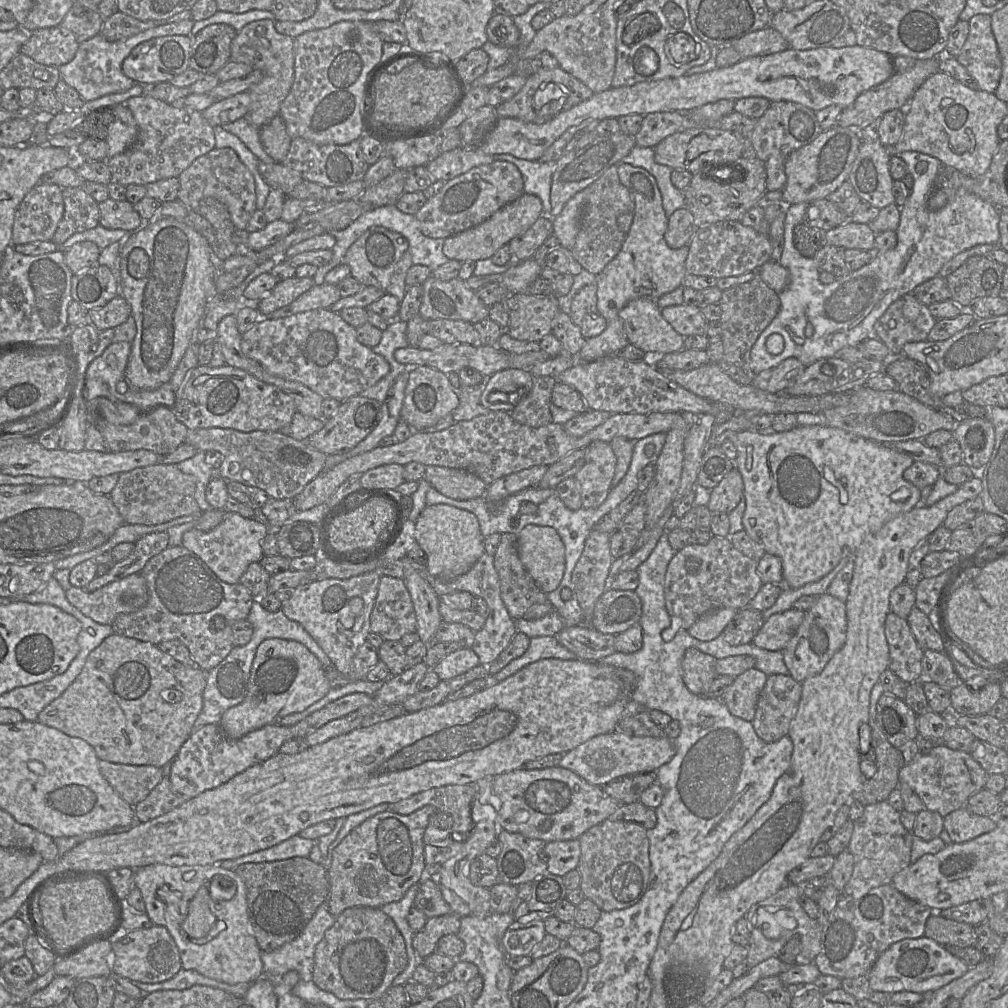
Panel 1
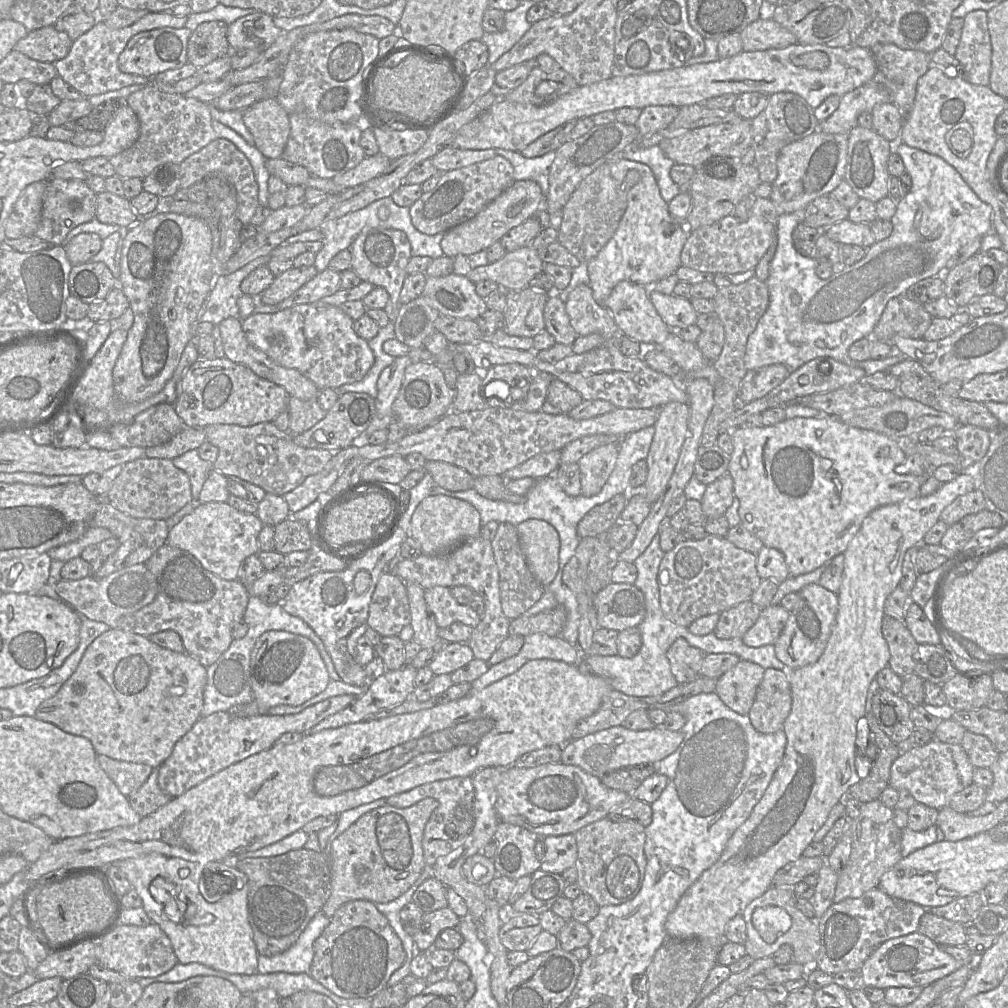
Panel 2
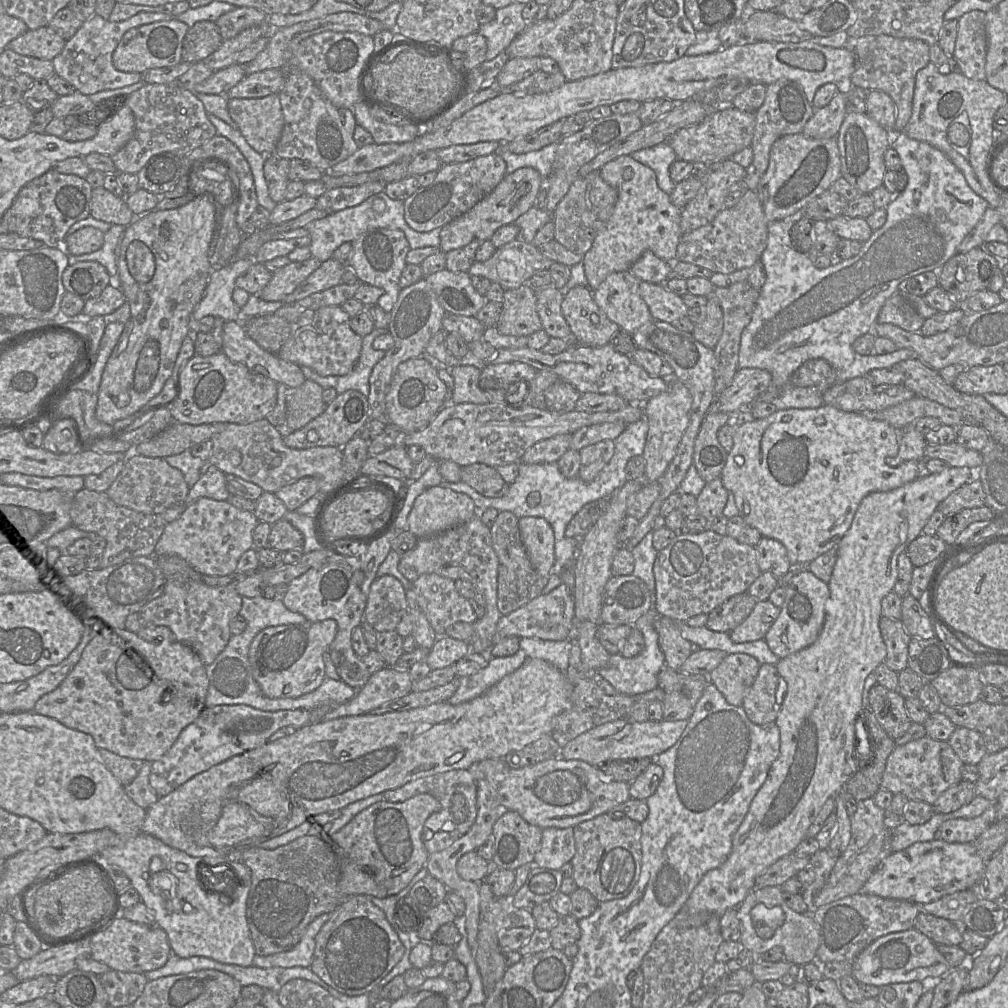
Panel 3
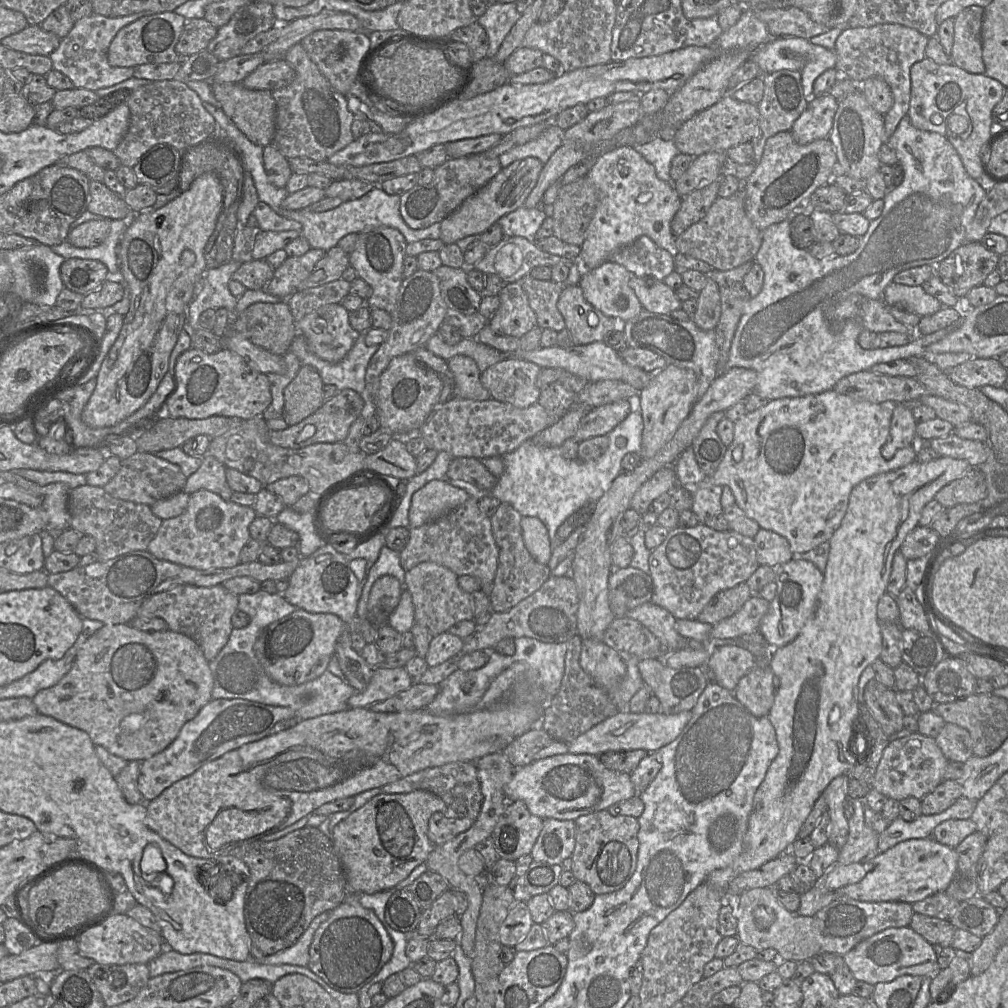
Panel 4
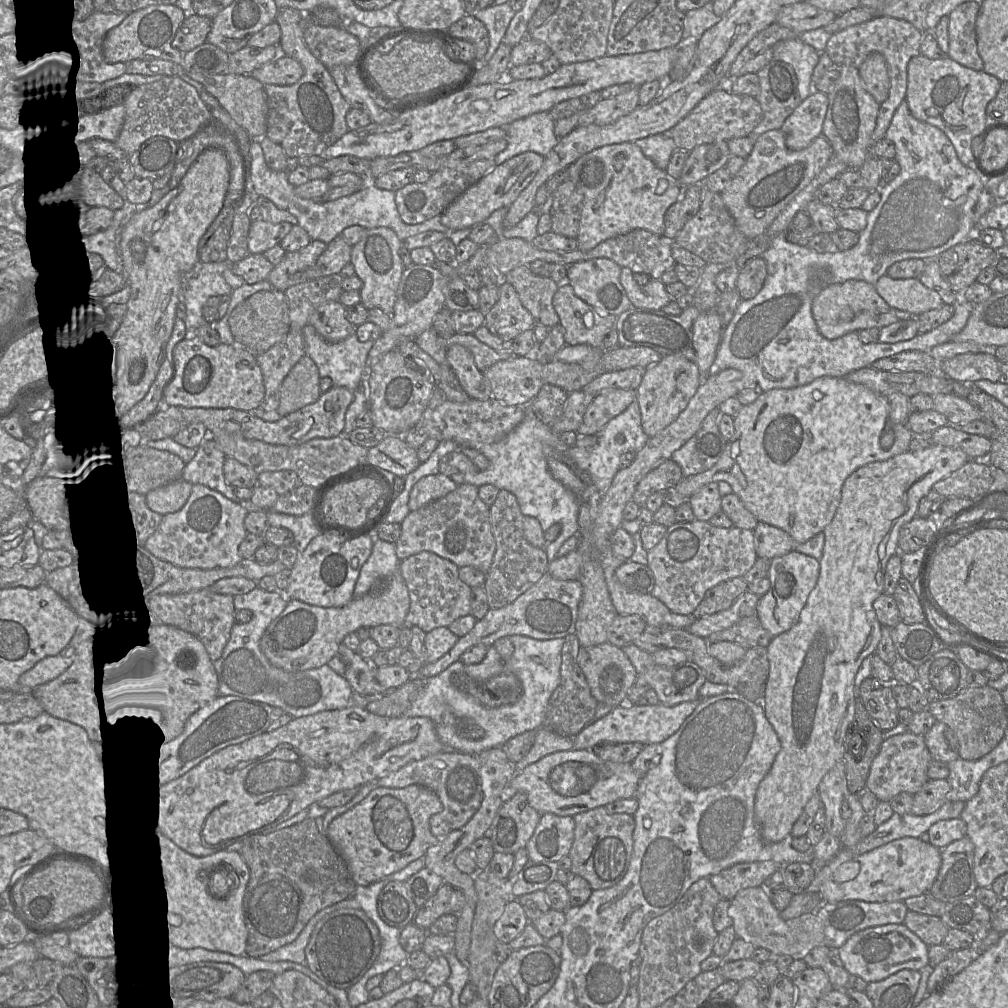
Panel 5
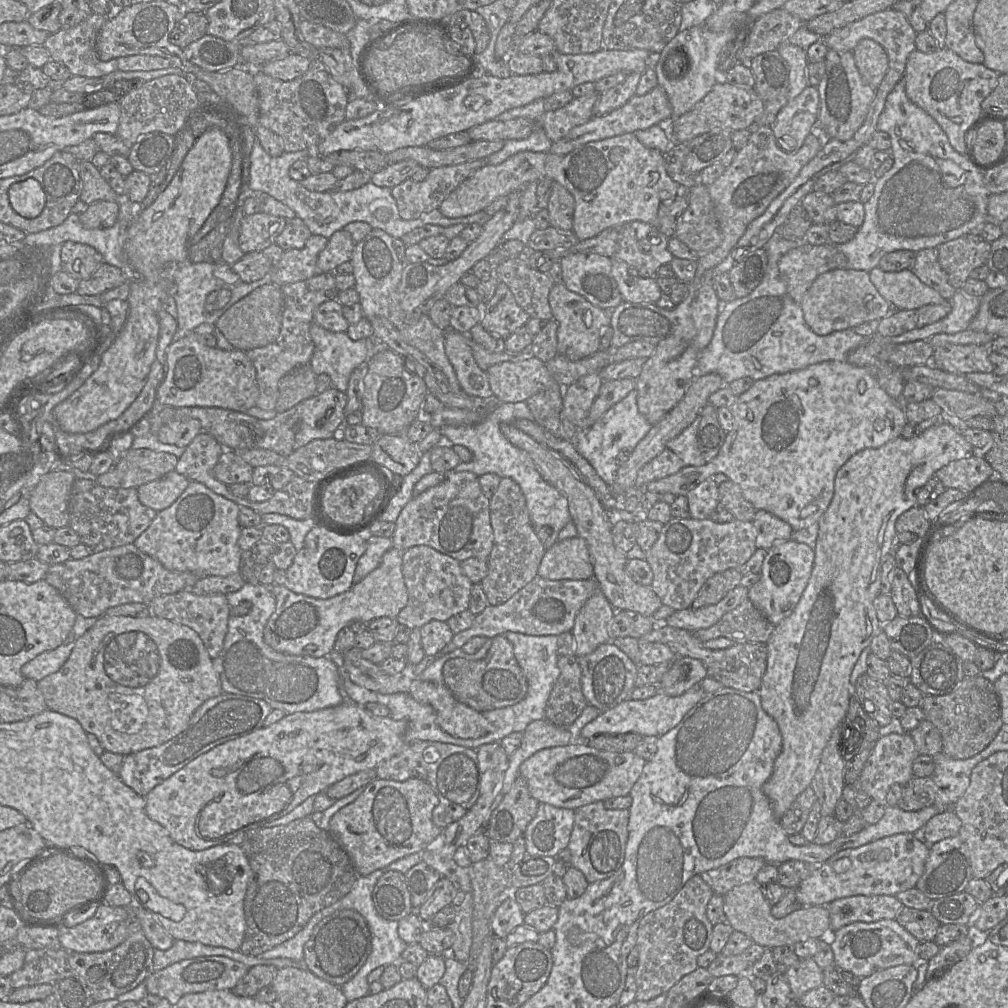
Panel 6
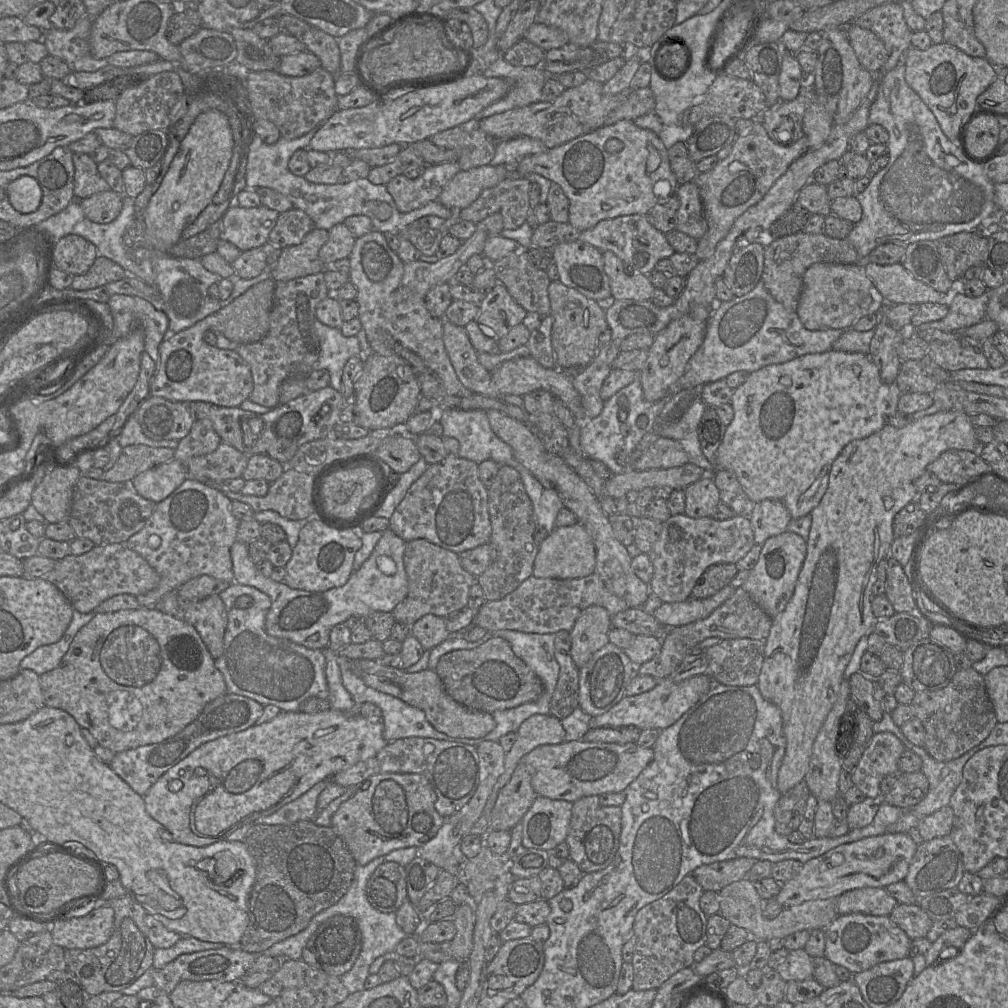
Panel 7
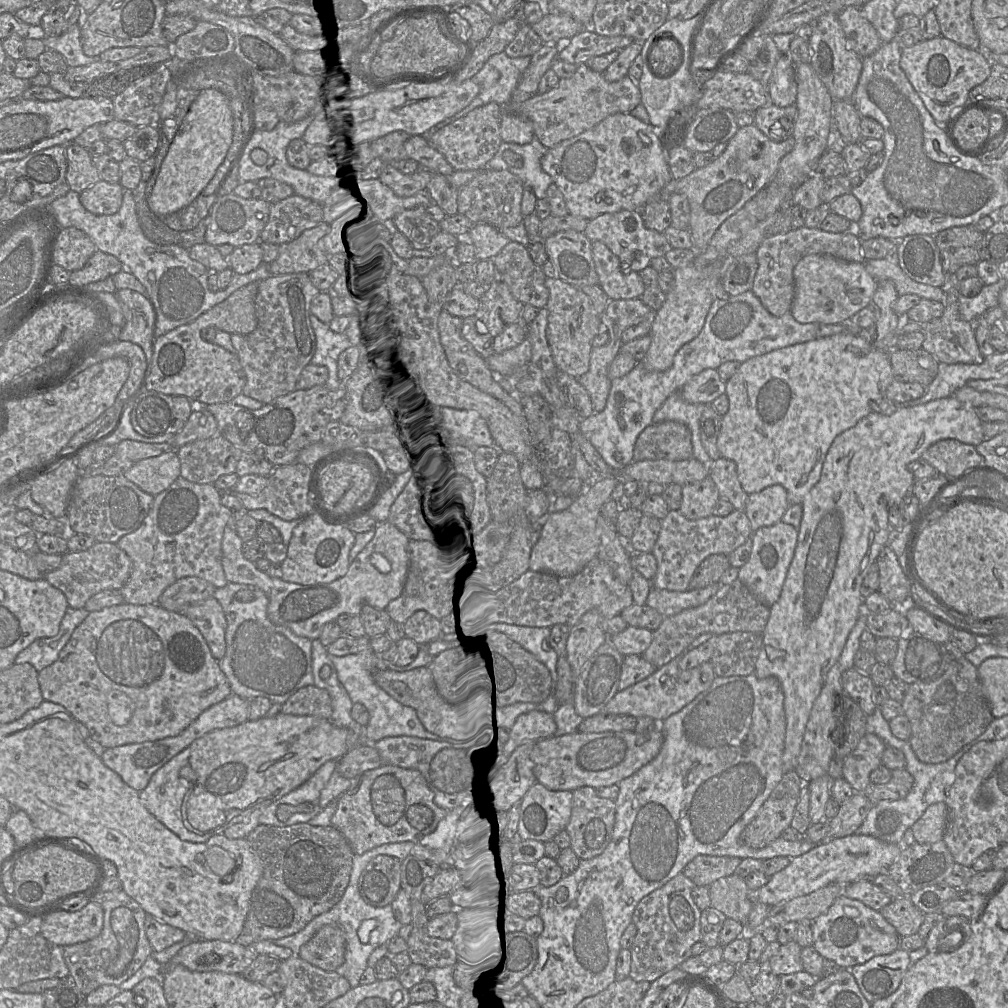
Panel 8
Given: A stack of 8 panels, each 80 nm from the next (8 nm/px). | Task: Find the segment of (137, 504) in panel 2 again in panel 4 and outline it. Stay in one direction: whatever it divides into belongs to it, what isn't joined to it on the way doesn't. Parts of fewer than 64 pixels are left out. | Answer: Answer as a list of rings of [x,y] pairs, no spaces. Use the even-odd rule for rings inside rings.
[[[137,451],[122,460],[118,473],[103,488],[115,498],[151,506],[183,491],[186,480],[187,477],[178,465],[156,456],[155,453]]]

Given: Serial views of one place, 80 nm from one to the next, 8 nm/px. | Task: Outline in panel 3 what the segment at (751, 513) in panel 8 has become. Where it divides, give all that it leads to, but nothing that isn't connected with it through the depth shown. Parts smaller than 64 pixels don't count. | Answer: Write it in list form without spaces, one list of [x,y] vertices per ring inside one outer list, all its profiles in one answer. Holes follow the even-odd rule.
[[[762,537],[756,546],[757,561],[761,572],[771,572],[780,579],[792,569],[785,546],[771,538]]]

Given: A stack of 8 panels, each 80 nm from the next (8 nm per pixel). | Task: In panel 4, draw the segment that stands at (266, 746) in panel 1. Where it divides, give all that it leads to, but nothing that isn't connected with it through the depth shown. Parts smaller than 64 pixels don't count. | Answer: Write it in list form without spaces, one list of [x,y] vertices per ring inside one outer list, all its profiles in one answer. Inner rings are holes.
[[[246,699],[210,700],[193,719],[183,725],[166,749],[141,762],[137,783],[144,801],[157,798],[166,788],[226,752],[271,735],[277,722],[295,717],[295,712],[289,707],[270,706]]]

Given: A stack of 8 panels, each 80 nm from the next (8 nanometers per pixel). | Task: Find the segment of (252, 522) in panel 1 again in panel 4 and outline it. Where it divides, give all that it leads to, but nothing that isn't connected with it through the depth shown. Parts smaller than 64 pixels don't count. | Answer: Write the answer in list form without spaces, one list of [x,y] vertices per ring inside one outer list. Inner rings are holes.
[[[201,489],[190,495],[188,507],[181,515],[162,521],[147,551],[158,559],[198,570],[232,568],[240,563],[240,552],[251,538],[249,526],[256,516],[253,507],[224,500],[211,491]]]

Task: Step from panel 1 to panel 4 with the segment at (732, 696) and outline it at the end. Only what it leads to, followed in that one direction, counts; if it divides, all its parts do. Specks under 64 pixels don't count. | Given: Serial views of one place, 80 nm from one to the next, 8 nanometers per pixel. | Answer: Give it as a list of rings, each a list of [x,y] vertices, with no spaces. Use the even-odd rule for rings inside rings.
[[[738,645],[712,647],[708,669],[713,681],[734,692],[738,682],[756,666],[756,657]]]

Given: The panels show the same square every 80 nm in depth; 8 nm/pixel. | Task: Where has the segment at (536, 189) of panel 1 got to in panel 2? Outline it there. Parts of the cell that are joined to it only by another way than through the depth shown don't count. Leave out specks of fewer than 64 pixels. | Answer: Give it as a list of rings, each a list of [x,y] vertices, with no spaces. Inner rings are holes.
[[[497,149],[497,154],[504,157],[512,165],[514,181],[535,181],[540,186],[544,198],[547,198],[549,193],[549,173],[556,156],[555,151],[534,158],[526,158],[519,152],[506,149]]]

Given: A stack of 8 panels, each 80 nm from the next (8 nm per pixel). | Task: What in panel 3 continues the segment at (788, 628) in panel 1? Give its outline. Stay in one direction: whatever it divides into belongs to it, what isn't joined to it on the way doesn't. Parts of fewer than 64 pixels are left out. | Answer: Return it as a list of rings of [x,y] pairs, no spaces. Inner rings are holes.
[[[769,600],[757,601],[751,614],[729,636],[736,643],[764,639],[772,624],[780,615],[780,608]]]

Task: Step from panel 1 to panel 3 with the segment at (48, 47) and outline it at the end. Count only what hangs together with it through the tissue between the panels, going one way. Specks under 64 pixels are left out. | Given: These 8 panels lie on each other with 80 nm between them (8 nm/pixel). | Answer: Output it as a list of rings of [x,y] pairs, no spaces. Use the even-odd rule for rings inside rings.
[[[49,27],[28,29],[9,42],[7,48],[24,56],[52,61],[59,55],[66,40]]]

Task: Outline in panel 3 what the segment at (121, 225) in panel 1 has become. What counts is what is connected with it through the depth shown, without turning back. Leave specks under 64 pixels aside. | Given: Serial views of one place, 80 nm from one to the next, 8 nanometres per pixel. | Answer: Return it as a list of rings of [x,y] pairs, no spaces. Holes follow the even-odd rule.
[[[104,187],[92,188],[90,215],[100,221],[127,227],[133,212],[124,197],[118,197]]]

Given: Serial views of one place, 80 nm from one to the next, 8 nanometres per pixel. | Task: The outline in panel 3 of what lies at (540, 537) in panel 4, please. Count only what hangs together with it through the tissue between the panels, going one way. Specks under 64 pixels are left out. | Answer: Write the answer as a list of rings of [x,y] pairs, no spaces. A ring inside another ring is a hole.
[[[522,517],[518,526],[533,567],[539,574],[549,577],[555,563],[555,538],[551,525],[541,517]]]

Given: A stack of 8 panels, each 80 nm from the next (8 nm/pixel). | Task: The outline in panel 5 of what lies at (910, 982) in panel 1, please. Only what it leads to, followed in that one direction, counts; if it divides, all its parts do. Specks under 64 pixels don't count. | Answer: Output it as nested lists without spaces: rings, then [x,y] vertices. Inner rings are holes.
[[[903,923],[885,924],[855,933],[837,949],[837,954],[850,974],[870,983],[883,980],[903,969],[920,971],[929,965],[928,948],[929,946]]]

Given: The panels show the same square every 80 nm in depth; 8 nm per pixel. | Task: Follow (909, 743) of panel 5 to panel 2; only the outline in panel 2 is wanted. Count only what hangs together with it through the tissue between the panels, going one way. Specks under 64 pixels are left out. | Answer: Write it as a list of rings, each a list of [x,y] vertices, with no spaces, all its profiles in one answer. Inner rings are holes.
[[[933,738],[923,746],[901,753],[892,763],[889,786],[906,789],[916,802],[941,810],[951,797],[973,783],[974,766],[961,745],[940,742]]]

